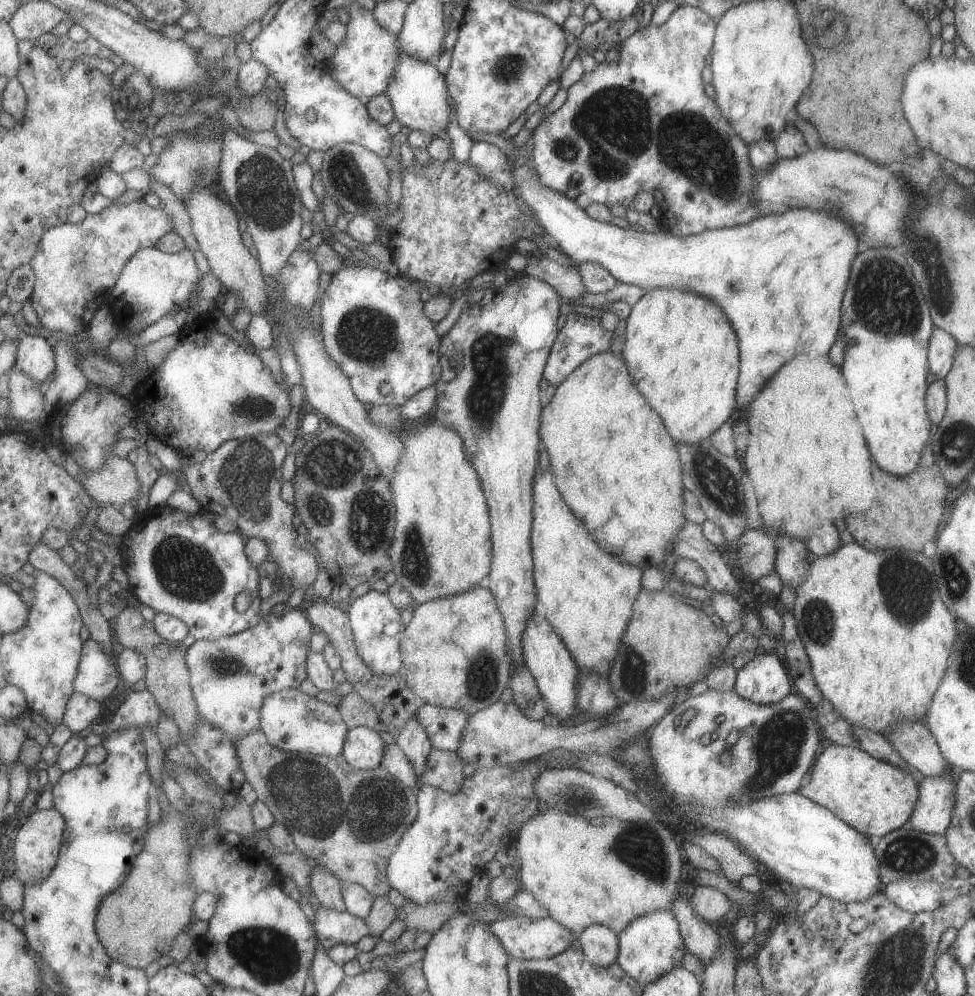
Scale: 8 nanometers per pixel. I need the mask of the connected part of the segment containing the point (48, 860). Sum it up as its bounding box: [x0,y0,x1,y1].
[11,807,64,886]

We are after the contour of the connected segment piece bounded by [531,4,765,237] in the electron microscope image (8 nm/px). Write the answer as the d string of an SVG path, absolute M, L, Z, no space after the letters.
M681 4L669 15L669 18L659 26L649 24L646 28L632 32L623 42L619 61L606 64L605 61L597 64L591 72L584 72L575 84L566 88L566 99L555 112L545 120L540 121L533 130L532 163L536 171L539 184L556 193L566 196L569 200L584 211L593 203L611 206L619 204L627 208L633 197L643 191L651 193L659 188L663 195L668 221L668 233L676 237L696 235L706 230L720 229L723 227L736 227L765 216L756 209L756 200L752 197L754 189L754 168L748 159L748 146L734 132L729 123L721 116L714 99L707 97L703 91L702 70L705 66L705 56L711 54L714 43L716 20L713 20L701 9L691 5Z

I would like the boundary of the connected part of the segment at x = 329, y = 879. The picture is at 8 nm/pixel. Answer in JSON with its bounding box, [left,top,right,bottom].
[310,865,346,912]

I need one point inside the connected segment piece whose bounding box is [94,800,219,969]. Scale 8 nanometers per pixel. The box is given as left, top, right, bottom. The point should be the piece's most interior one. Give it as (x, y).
(136, 924)

